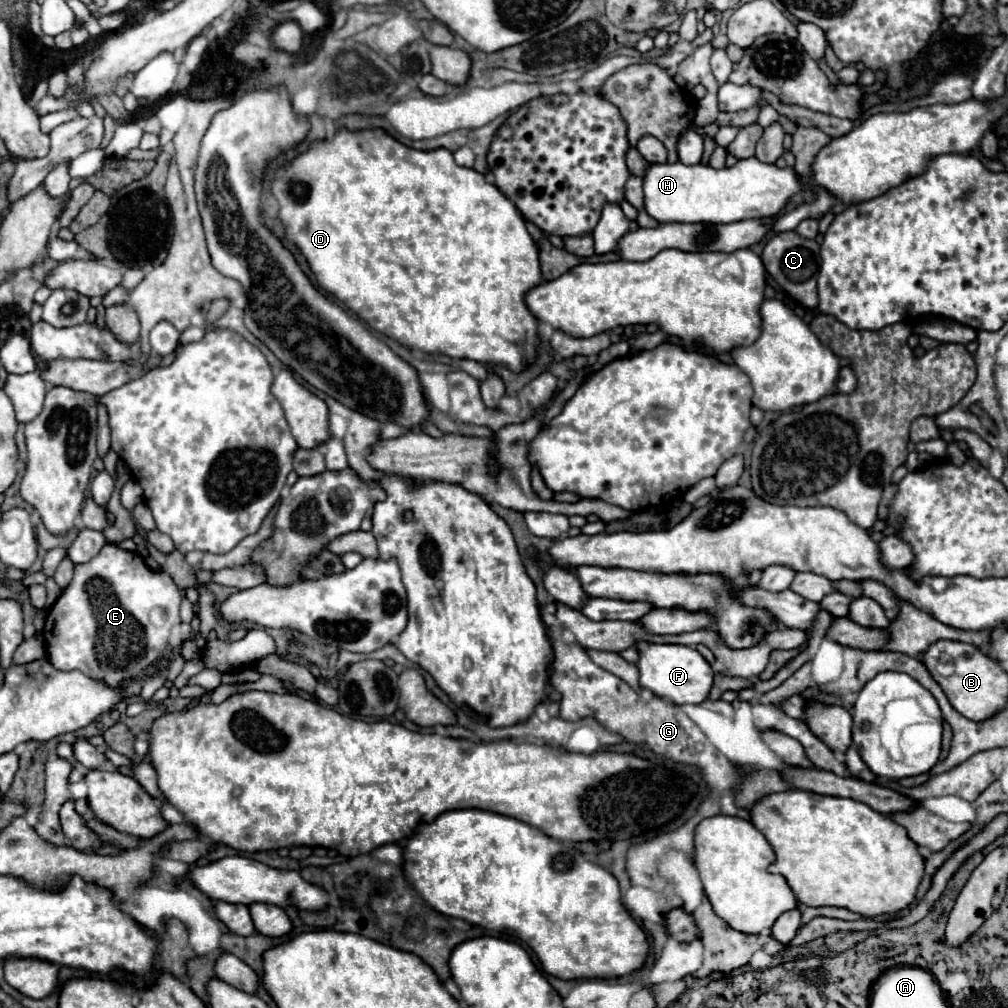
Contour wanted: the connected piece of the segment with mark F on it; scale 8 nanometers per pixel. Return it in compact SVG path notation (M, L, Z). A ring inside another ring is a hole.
M638 643L638 651L640 651L640 659L638 659L640 685L644 689L650 689L652 693L656 693L662 699L670 699L676 705L706 701L706 697L712 689L714 671L696 649L690 649L686 645Z

